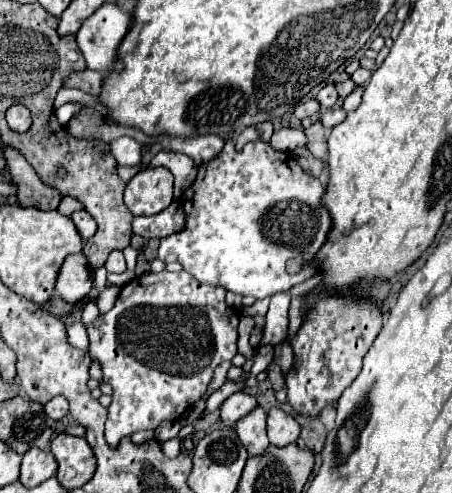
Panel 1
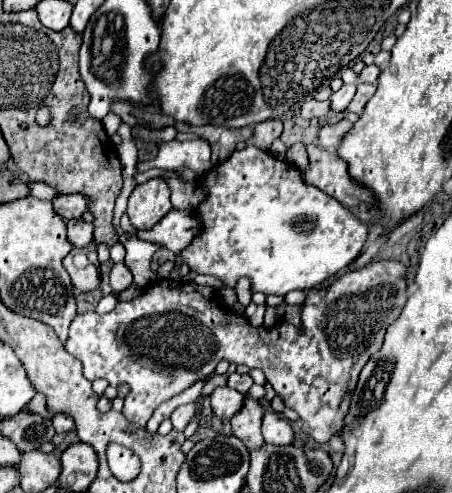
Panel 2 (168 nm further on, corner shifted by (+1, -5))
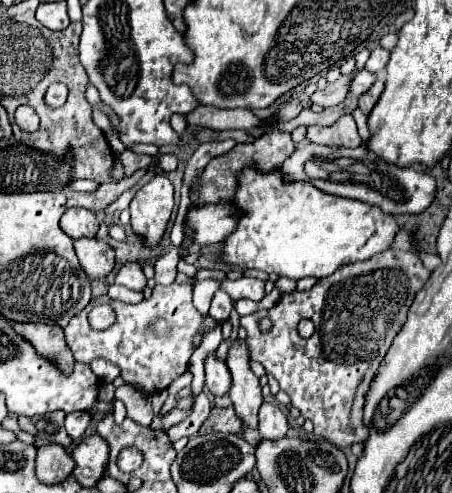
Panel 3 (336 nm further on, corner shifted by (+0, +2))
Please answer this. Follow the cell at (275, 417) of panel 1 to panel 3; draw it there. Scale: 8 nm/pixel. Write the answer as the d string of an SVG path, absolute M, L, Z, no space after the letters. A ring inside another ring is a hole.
M263 403L259 409L259 433L263 439L281 439L287 433L287 417L285 413L273 405Z

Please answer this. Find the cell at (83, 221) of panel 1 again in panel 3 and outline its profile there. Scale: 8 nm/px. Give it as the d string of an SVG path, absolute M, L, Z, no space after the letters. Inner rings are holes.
M67 209L61 217L61 229L75 241L81 237L95 237L99 223L89 209Z

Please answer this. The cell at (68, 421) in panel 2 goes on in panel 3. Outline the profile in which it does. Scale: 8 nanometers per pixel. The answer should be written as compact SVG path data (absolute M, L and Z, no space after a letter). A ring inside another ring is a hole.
M69 413L65 417L65 429L71 435L73 441L79 441L81 435L85 433L87 425L91 423L91 415L89 413Z

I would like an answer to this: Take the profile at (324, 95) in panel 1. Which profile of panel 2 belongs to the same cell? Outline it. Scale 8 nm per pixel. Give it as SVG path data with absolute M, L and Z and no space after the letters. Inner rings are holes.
M344 84L338 92L334 92L330 96L332 110L334 112L344 112L346 110L346 104L350 104L350 100L354 98L354 94L356 94L356 84Z

